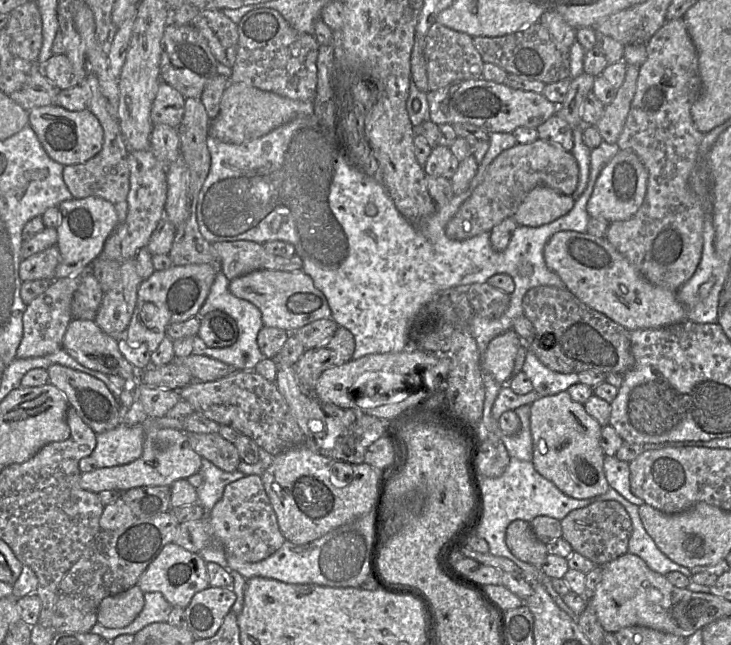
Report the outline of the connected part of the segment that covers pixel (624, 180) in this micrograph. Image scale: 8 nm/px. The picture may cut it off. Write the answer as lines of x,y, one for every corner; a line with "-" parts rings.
619,150
600,171
587,202
587,213
590,217
603,218
609,223
630,219
643,202
647,179
647,170
637,155
631,151

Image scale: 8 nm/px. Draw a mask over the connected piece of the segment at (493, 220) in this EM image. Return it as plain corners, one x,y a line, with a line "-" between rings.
539,138
528,144
517,143
490,163
482,182
446,224
445,234
452,240
461,241
490,232
502,220
512,217
526,195
536,187
549,187
571,196
577,188
578,175
573,154
561,146

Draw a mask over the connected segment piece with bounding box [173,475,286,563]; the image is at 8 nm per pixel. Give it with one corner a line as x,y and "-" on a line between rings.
248,475
228,484
222,498
215,504
210,513
202,519
187,521
179,524
174,543
182,548
199,553
210,543
221,544
227,555
232,555
244,562
259,562
271,556
286,541
282,535
275,511
265,491
261,476

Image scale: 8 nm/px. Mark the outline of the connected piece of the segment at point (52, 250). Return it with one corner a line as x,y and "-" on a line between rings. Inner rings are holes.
53,245
33,256
22,259
19,277
22,282
46,279
55,280
55,270
60,262
60,251

